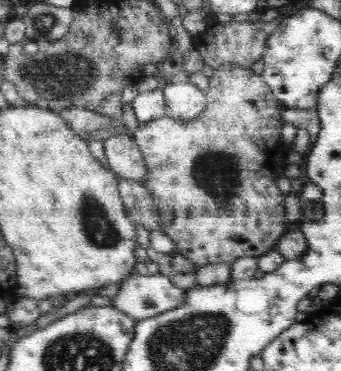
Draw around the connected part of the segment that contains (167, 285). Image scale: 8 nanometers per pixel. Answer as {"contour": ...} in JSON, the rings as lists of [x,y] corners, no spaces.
{"contour":[[[159,272],[129,277],[113,298],[111,307],[136,321],[178,309],[188,301],[186,291],[175,287],[170,277]]]}

